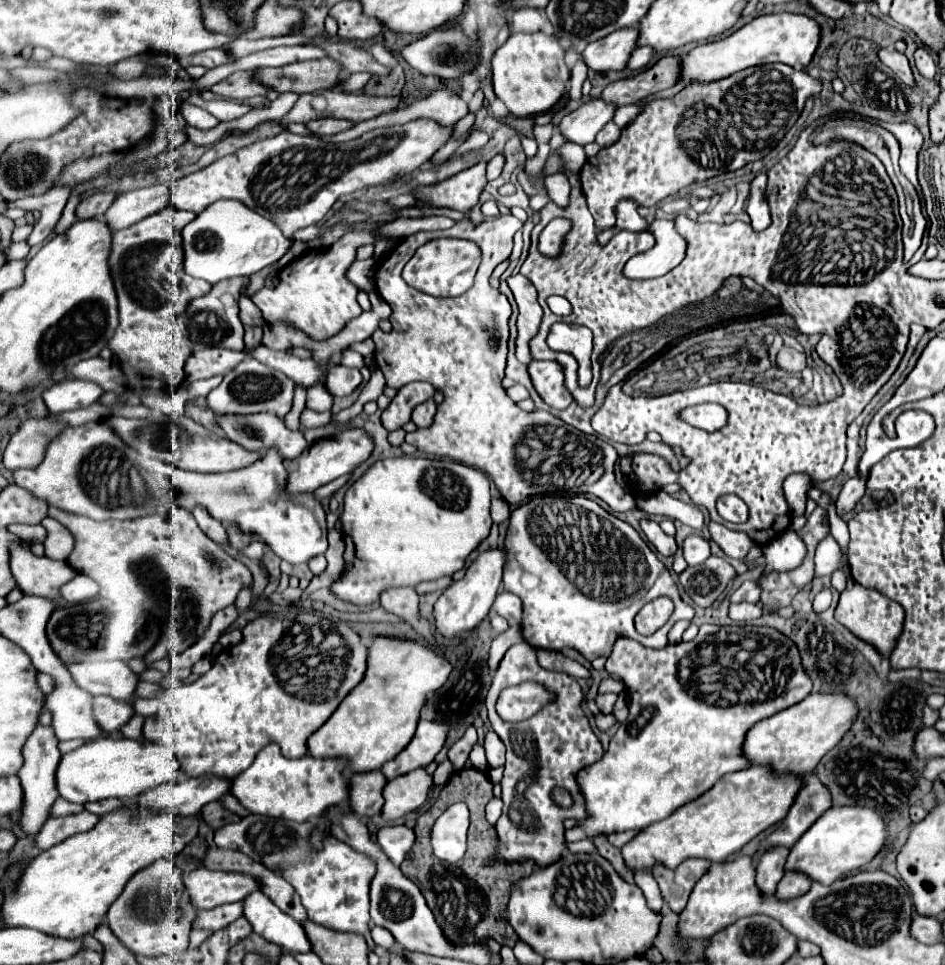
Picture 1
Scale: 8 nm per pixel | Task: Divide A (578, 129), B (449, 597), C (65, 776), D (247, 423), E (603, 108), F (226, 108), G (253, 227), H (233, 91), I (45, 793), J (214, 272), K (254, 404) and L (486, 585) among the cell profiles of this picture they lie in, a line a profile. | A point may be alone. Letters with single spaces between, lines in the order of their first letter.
A E
B L
C
D
F
G J
H
I
K

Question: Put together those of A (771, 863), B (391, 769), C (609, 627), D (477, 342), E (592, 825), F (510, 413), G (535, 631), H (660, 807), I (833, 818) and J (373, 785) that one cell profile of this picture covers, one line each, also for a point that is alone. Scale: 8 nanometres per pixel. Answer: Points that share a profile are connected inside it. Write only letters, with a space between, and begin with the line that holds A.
A
B
C G
D F
E H
I
J

